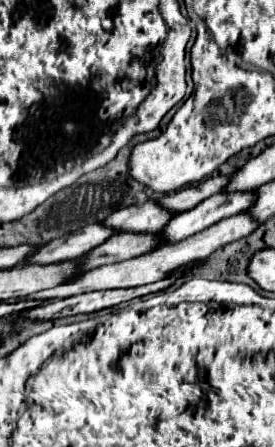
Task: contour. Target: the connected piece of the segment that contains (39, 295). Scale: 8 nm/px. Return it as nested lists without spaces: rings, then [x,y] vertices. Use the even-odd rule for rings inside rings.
[[[237,214],[237,216],[231,216],[231,218],[225,218],[221,222],[217,222],[215,226],[209,226],[207,230],[203,232],[197,232],[181,242],[175,242],[175,244],[167,244],[167,246],[161,246],[157,250],[151,250],[149,254],[143,254],[143,256],[137,256],[137,258],[131,258],[131,260],[123,260],[123,262],[117,262],[117,264],[109,264],[109,266],[101,266],[101,268],[95,268],[71,282],[65,282],[61,284],[59,288],[47,288],[43,292],[35,292],[35,296],[23,296],[19,300],[59,300],[59,298],[69,298],[69,296],[77,296],[77,294],[83,294],[83,292],[93,292],[93,290],[111,290],[111,288],[135,288],[135,286],[143,286],[143,284],[153,284],[153,282],[159,282],[159,280],[165,280],[167,276],[171,276],[175,270],[187,266],[187,264],[193,264],[193,262],[199,262],[199,260],[205,260],[209,254],[213,254],[217,248],[233,242],[233,240],[239,240],[247,234],[251,234],[259,224],[249,216],[249,214]]]

